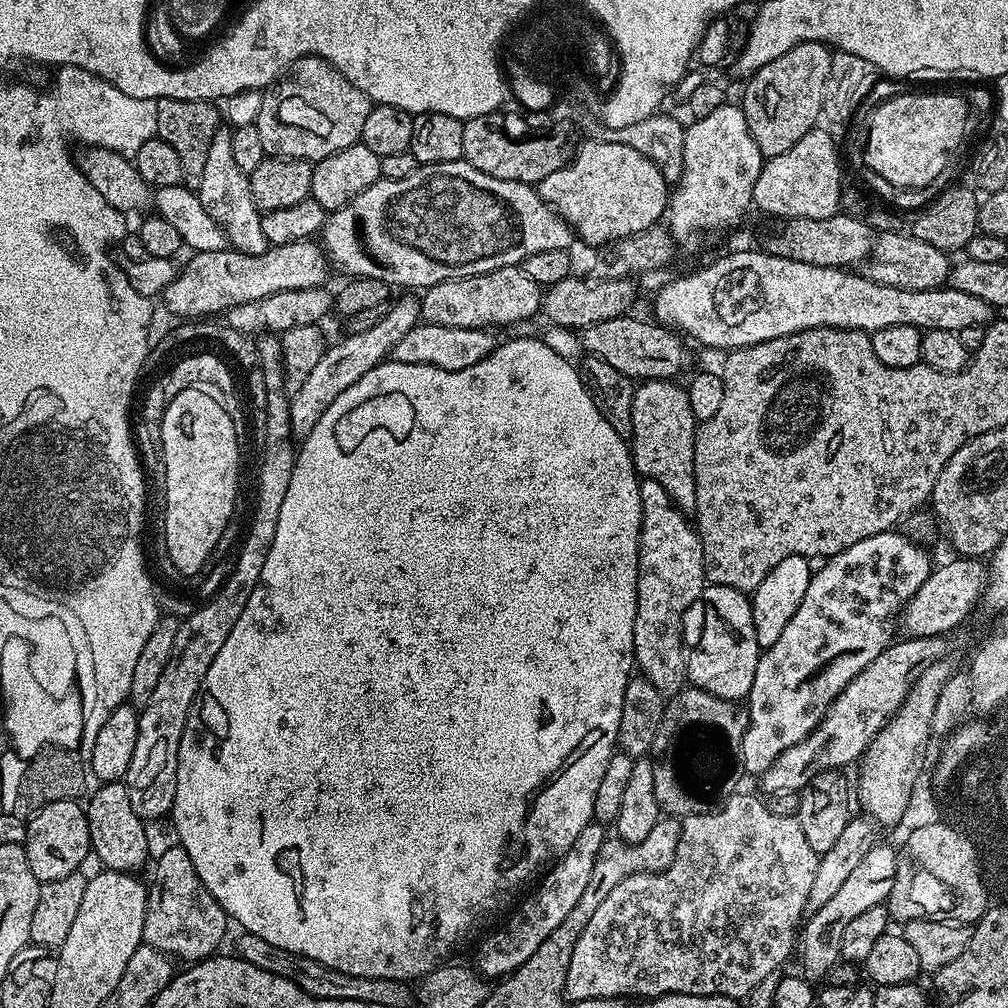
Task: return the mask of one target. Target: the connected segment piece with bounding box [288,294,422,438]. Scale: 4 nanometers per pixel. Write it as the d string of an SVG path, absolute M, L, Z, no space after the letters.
M408 294L405 300L397 302L393 308L389 307L385 311L383 318L378 322L378 326L370 326L370 330L362 330L362 334L347 334L336 345L325 347L322 358L318 361L318 366L314 366L314 371L307 376L306 382L297 392L291 393L288 409L290 410L290 426L293 437L303 438L314 430L318 423L318 418L342 394L342 390L347 390L362 378L374 366L385 363L389 359L392 347L398 342L402 342L405 334L410 334L410 330L415 324L421 323L420 301L415 295Z

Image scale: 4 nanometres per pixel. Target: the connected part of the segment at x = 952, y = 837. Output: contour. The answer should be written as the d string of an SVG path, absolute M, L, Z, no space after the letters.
M939 822L914 830L902 841L896 858L894 886L886 901L888 915L897 925L915 920L946 920L960 916L957 923L972 926L972 916L983 908L984 898L977 880L976 863L967 841L956 836L955 827Z

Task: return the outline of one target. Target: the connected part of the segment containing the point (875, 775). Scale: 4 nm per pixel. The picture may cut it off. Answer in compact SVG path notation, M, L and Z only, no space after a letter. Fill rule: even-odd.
M947 663L929 664L921 671L912 683L906 702L888 719L888 725L870 742L859 761L860 768L860 804L865 813L877 825L890 824L896 826L902 818L906 802L909 801L910 790L918 783L916 771L920 768L920 755L930 739L929 722L934 714L939 694L950 675Z

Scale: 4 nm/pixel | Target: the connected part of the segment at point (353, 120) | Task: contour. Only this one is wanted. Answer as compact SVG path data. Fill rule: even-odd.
M301 56L283 78L277 79L270 90L264 92L262 111L258 114L255 126L258 134L262 134L262 146L268 156L315 162L357 143L372 105L373 101L369 100L368 95L358 90L358 86L349 82L333 64L318 56Z

